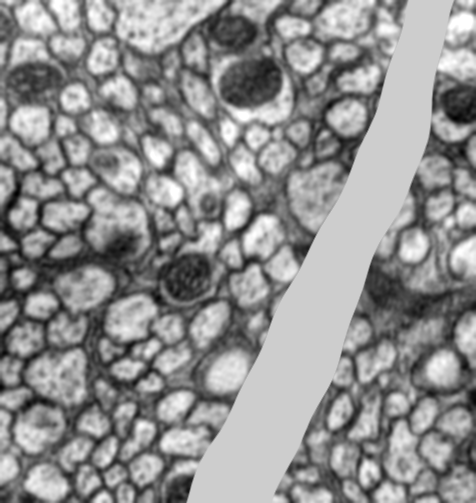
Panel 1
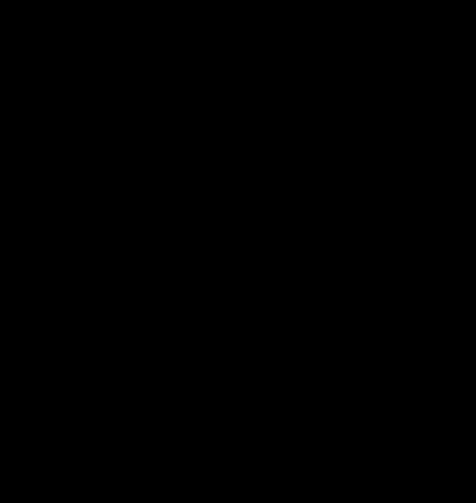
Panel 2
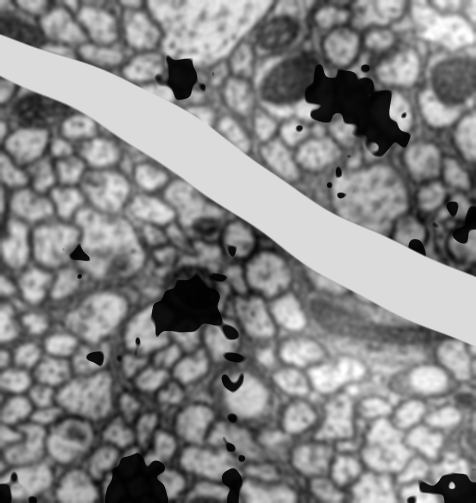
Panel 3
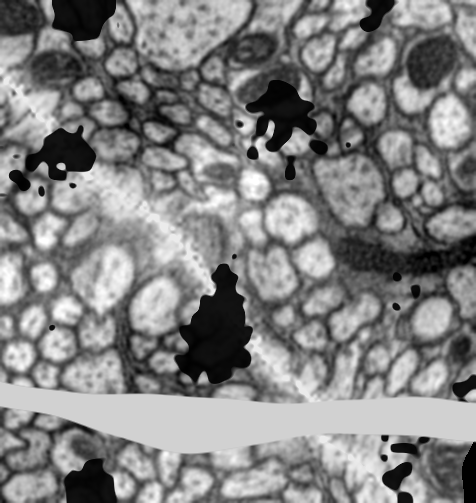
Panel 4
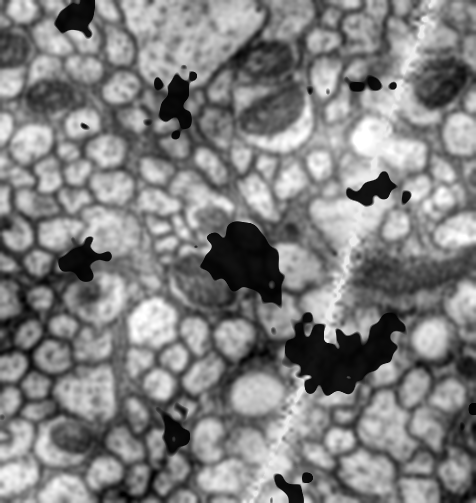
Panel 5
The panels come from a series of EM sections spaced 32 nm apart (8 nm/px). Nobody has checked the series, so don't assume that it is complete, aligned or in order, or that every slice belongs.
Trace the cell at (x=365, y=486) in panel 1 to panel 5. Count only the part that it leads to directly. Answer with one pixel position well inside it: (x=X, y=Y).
(x=340, y=440)

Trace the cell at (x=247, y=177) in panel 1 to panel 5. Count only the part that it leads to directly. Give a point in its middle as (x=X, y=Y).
(x=259, y=195)

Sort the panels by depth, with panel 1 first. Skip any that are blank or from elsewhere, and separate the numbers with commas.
1, 3, 4, 5

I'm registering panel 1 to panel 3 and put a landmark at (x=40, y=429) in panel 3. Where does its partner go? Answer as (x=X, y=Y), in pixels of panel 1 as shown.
(x=5, y=415)

